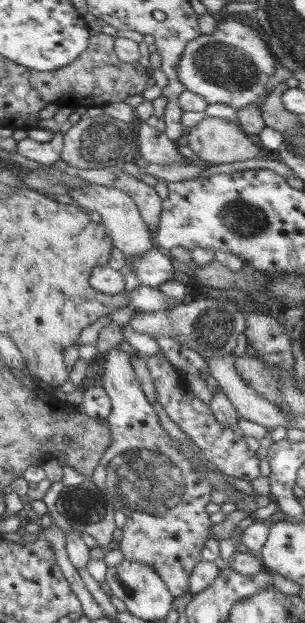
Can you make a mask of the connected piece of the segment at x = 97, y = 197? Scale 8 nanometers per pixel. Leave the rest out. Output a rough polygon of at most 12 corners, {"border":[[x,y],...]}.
{"border":[[89,184],[68,195],[104,224],[125,257],[154,241],[137,205],[116,187]]}

